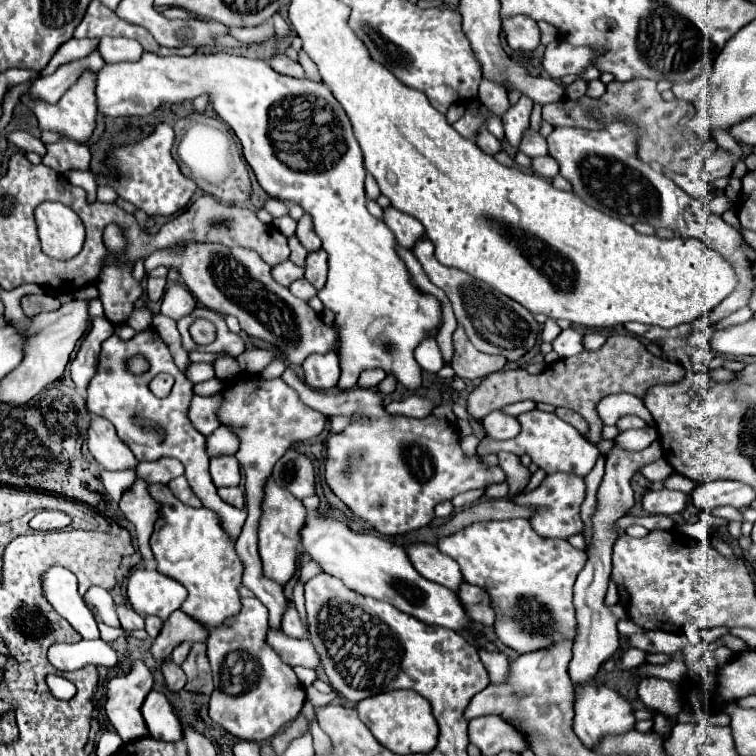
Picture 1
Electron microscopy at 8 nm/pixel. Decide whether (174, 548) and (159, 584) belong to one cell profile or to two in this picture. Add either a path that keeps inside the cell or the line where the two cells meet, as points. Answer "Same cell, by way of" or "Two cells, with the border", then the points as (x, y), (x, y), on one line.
Two cells, with the border (156, 569), (159, 573), (175, 579), (175, 581), (178, 581), (187, 589), (188, 597), (180, 610)

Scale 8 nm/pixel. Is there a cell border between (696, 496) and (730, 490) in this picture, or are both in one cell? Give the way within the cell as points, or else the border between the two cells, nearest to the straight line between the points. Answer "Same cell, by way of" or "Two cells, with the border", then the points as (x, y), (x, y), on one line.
Same cell, by way of (710, 491)

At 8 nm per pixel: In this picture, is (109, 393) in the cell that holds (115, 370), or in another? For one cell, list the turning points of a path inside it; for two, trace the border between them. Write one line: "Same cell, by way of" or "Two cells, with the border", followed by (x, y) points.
Same cell, by way of (113, 382)

